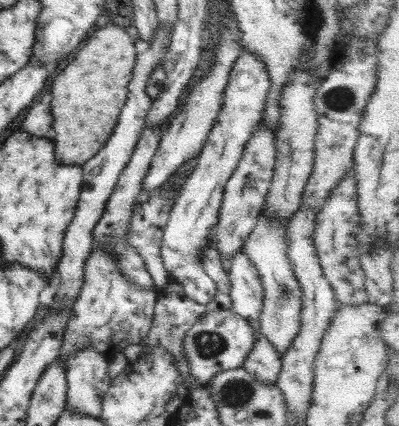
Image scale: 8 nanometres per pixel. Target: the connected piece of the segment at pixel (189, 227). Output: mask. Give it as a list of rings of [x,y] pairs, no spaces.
[[[243,50],[231,67],[229,83],[223,95],[223,109],[220,109],[207,142],[196,158],[193,172],[182,183],[169,213],[168,226],[163,230],[160,253],[169,278],[182,285],[184,296],[203,305],[213,301],[217,289],[199,265],[199,250],[213,239],[211,230],[218,222],[227,181],[238,167],[247,141],[263,118],[269,87],[271,78],[263,57],[257,52]]]

